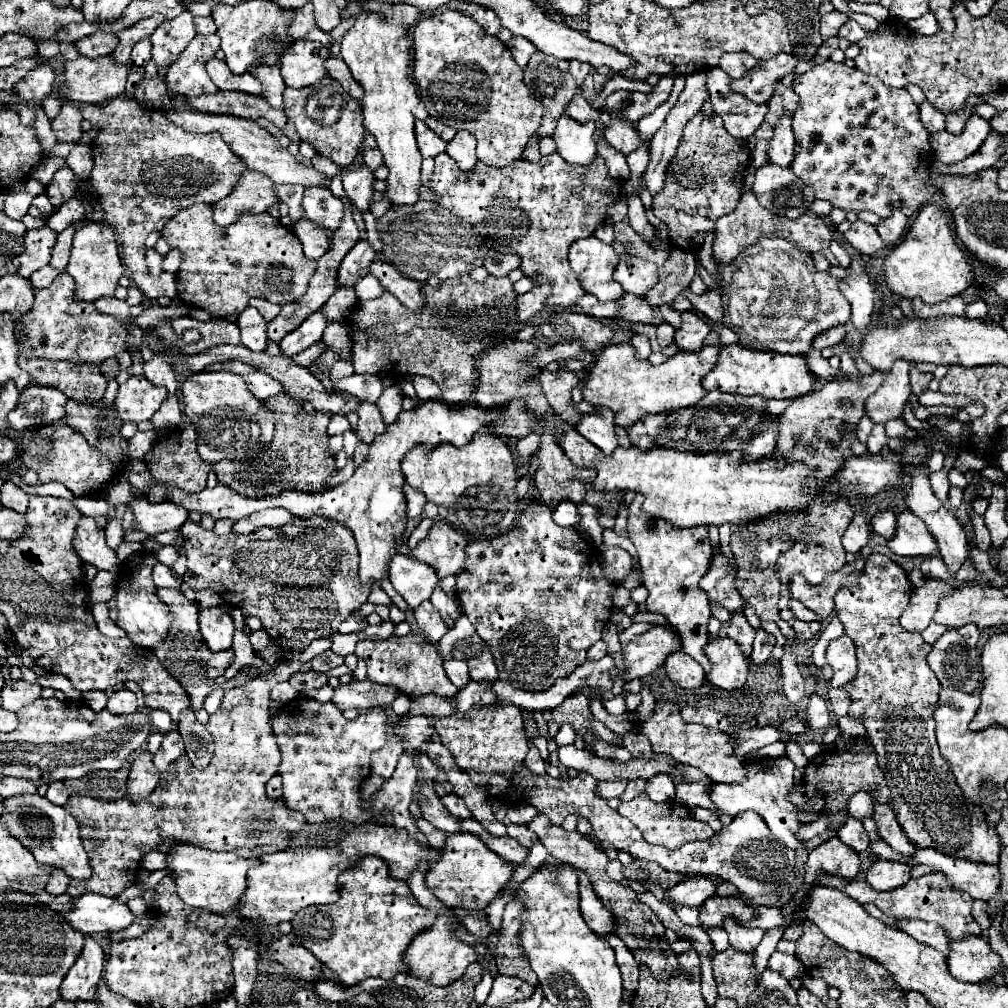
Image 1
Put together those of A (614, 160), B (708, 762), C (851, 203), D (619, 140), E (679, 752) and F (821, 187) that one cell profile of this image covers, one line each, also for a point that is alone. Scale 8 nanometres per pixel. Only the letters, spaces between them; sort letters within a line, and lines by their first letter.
A
B E
C F
D

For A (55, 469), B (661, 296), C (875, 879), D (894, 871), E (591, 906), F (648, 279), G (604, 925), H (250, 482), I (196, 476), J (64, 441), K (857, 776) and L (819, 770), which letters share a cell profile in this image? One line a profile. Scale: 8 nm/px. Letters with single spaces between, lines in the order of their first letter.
A J
B
C D
E G
F
H
I
K L

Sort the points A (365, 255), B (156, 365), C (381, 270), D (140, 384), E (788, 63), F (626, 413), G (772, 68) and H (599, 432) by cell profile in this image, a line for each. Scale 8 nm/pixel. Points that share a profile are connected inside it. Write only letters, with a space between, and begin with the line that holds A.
A
B
C
D
E G
F
H

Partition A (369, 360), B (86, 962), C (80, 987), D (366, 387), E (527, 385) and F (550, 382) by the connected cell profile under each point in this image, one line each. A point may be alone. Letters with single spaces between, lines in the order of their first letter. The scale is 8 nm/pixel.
A
B C
D
E
F

